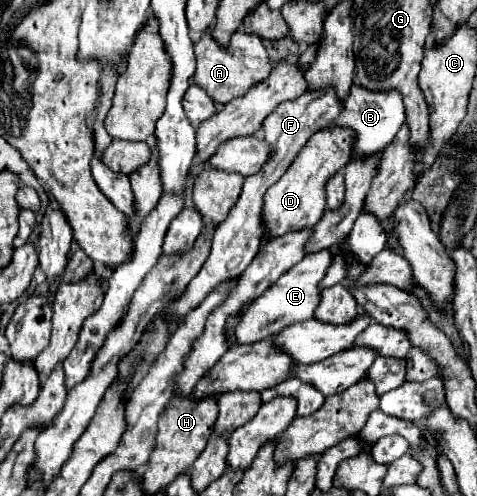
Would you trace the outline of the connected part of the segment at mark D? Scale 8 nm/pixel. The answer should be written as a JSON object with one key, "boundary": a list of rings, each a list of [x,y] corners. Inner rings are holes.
{"boundary":[[[341,127],[317,131],[317,135],[313,135],[305,143],[297,159],[285,171],[285,175],[265,193],[263,223],[265,223],[265,233],[269,237],[309,229],[321,219],[325,211],[325,183],[331,175],[335,175],[349,163],[351,145],[353,145],[353,131]]]}

